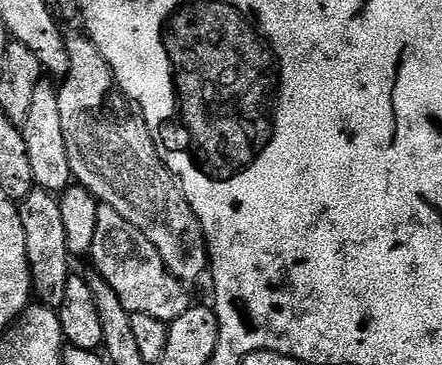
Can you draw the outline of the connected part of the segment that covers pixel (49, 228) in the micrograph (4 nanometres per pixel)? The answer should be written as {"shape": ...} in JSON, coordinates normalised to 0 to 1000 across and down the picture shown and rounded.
{"shape":[[[77,518],[41,556],[48,625],[57,636],[57,690],[70,737],[70,792],[100,838],[147,833],[147,778],[165,759],[165,701],[147,658],[147,614],[138,605],[133,545],[109,521]]]}

